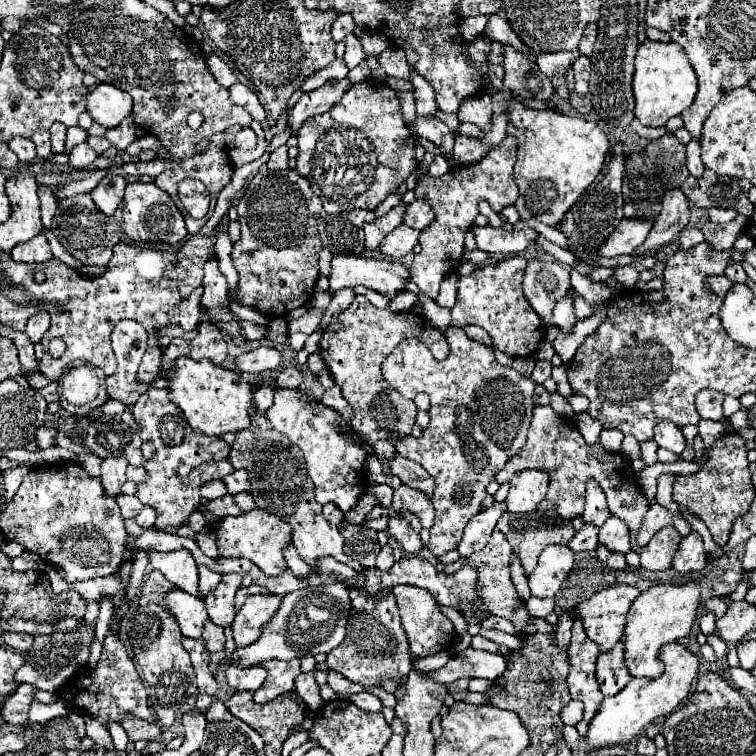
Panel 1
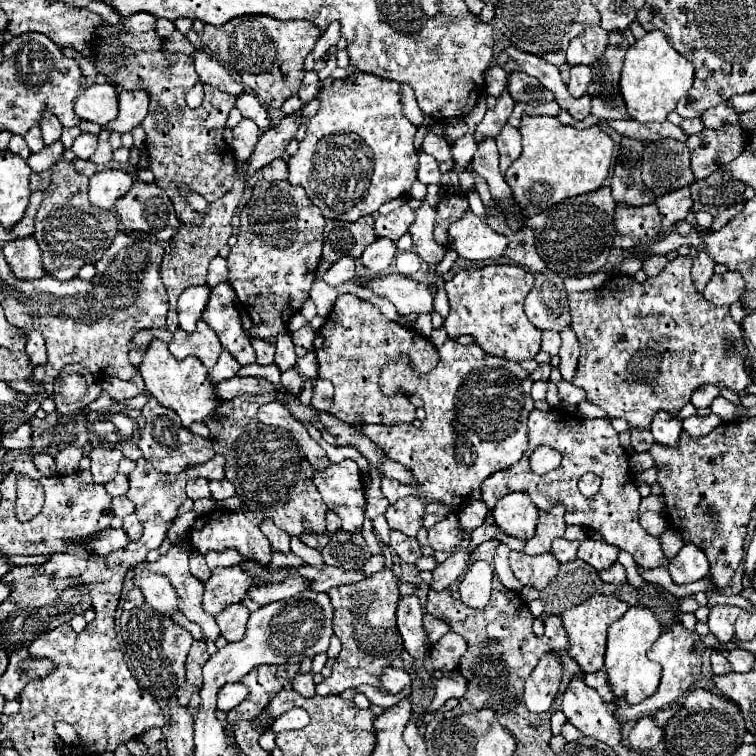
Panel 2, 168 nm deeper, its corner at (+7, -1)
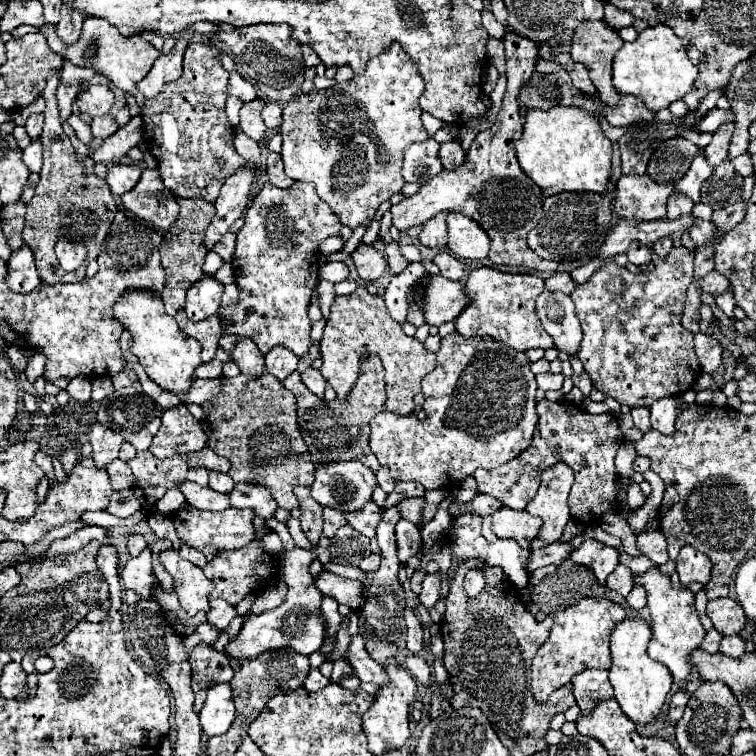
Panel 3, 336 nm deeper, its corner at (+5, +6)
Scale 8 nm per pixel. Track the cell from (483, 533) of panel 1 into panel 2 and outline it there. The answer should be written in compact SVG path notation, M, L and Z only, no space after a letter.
M460 550L458 554L452 554L444 564L440 564L434 572L432 572L432 582L430 588L436 592L442 592L444 588L448 588L452 582L456 582L456 578L466 570L470 560L470 554L466 550Z

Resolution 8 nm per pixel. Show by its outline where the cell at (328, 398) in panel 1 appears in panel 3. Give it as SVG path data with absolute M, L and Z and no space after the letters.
M308 367L306 371L302 371L302 381L306 383L306 387L308 387L314 395L324 397L324 389L326 389L326 385L328 385L328 379L322 377L322 373L320 373L318 369Z

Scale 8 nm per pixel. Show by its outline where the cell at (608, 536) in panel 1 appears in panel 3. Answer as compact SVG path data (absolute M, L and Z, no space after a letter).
M586 539L578 549L572 551L570 559L578 565L586 565L594 571L600 585L606 583L606 577L618 565L618 549L608 547L596 539Z

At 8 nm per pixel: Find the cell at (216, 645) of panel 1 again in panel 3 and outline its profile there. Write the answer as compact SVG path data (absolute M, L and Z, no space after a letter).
M174 549L160 551L158 561L172 575L174 591L186 613L196 615L198 611L208 611L208 595L214 589L214 583L206 579L202 569L182 559Z

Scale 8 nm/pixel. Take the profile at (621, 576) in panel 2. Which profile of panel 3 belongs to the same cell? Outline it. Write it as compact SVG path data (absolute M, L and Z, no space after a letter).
M618 565L610 575L608 575L608 581L606 585L614 591L618 591L620 595L628 595L632 585L634 585L634 579L632 579L632 571L626 567L626 565Z

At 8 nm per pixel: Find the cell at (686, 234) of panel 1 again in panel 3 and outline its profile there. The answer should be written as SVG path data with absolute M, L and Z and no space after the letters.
M672 193L668 199L668 219L678 219L682 215L690 215L692 213L692 205L688 197Z

